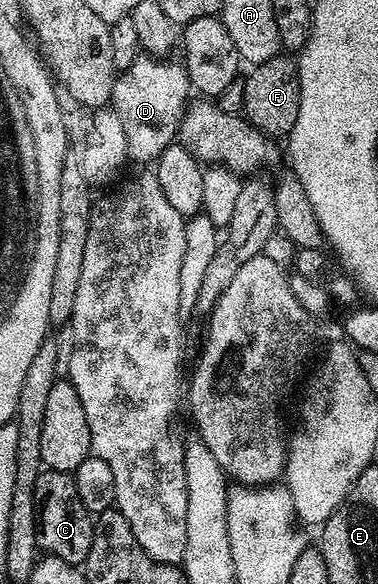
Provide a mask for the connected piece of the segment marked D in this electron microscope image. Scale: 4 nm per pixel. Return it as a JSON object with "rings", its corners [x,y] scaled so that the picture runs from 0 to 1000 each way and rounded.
{"rings":[[[368,98],[302,137],[288,182],[325,216],[341,271],[365,279],[415,274],[418,264],[463,243],[471,216],[492,197],[500,163],[508,163],[489,113],[479,106],[439,106],[450,104],[429,98]]]}

